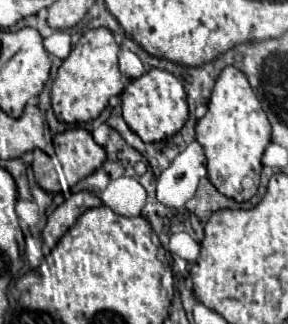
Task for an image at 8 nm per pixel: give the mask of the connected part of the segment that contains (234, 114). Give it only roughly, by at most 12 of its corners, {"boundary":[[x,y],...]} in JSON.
{"boundary":[[235,66],[197,122],[207,176],[237,202],[257,194],[271,124]]}

